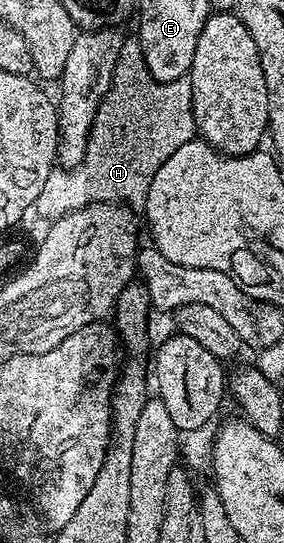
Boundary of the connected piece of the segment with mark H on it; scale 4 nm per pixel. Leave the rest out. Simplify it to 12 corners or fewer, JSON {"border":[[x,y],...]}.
{"border":[[127,37],[84,160],[45,175],[53,220],[145,207],[195,134],[189,77],[156,81]]}

